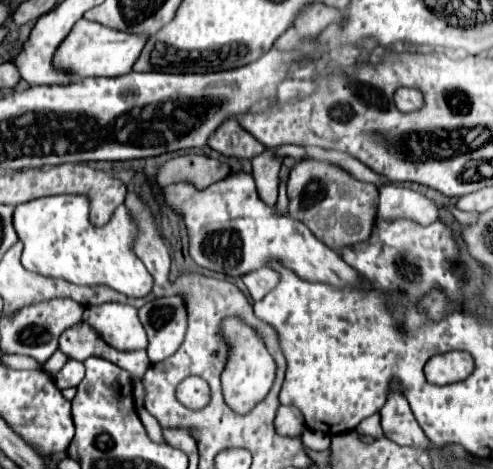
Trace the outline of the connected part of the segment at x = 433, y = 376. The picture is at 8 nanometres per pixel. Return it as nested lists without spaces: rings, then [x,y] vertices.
[[[466,351],[434,355],[424,367],[426,381],[434,385],[450,385],[464,381],[472,375],[472,371],[474,371],[474,359]]]

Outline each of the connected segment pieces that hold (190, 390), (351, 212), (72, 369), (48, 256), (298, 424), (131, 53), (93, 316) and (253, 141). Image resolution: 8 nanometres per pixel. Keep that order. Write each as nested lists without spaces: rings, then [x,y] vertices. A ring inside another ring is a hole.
[[[192,377],[186,379],[186,383],[182,383],[178,387],[178,399],[192,409],[200,409],[208,403],[210,395],[208,395],[208,383],[204,383],[204,379],[200,377]]]
[[[320,159],[296,161],[288,177],[288,197],[288,213],[306,223],[306,227],[334,251],[368,239],[372,231],[374,203],[378,199],[376,187],[372,183],[358,181],[338,165]]]
[[[68,361],[58,373],[56,373],[56,385],[60,389],[68,389],[68,387],[78,387],[78,383],[84,379],[84,365],[80,361]]]
[[[86,195],[40,197],[16,207],[14,227],[24,243],[22,265],[32,273],[58,277],[74,285],[110,285],[118,292],[136,298],[144,297],[152,290],[153,277],[132,249],[138,225],[126,205],[120,205],[108,227],[94,227],[90,223],[90,199]]]
[[[282,405],[278,409],[274,425],[276,425],[276,431],[280,435],[298,435],[304,429],[304,417],[300,411],[296,411],[296,407]]]
[[[80,19],[70,35],[64,39],[64,45],[56,51],[56,67],[68,69],[78,77],[118,77],[132,71],[132,65],[140,57],[148,35],[132,35],[126,31],[118,31],[106,27],[102,23],[94,23],[88,19]]]
[[[104,303],[98,307],[88,307],[84,321],[90,323],[96,331],[100,331],[100,335],[104,335],[106,343],[112,343],[116,349],[146,349],[146,345],[148,345],[136,307],[130,307],[124,303]]]
[[[228,119],[228,123],[224,123],[216,135],[212,135],[212,141],[208,141],[208,145],[218,153],[236,159],[254,159],[266,151],[266,147],[254,135],[250,135],[238,123],[238,119]]]

